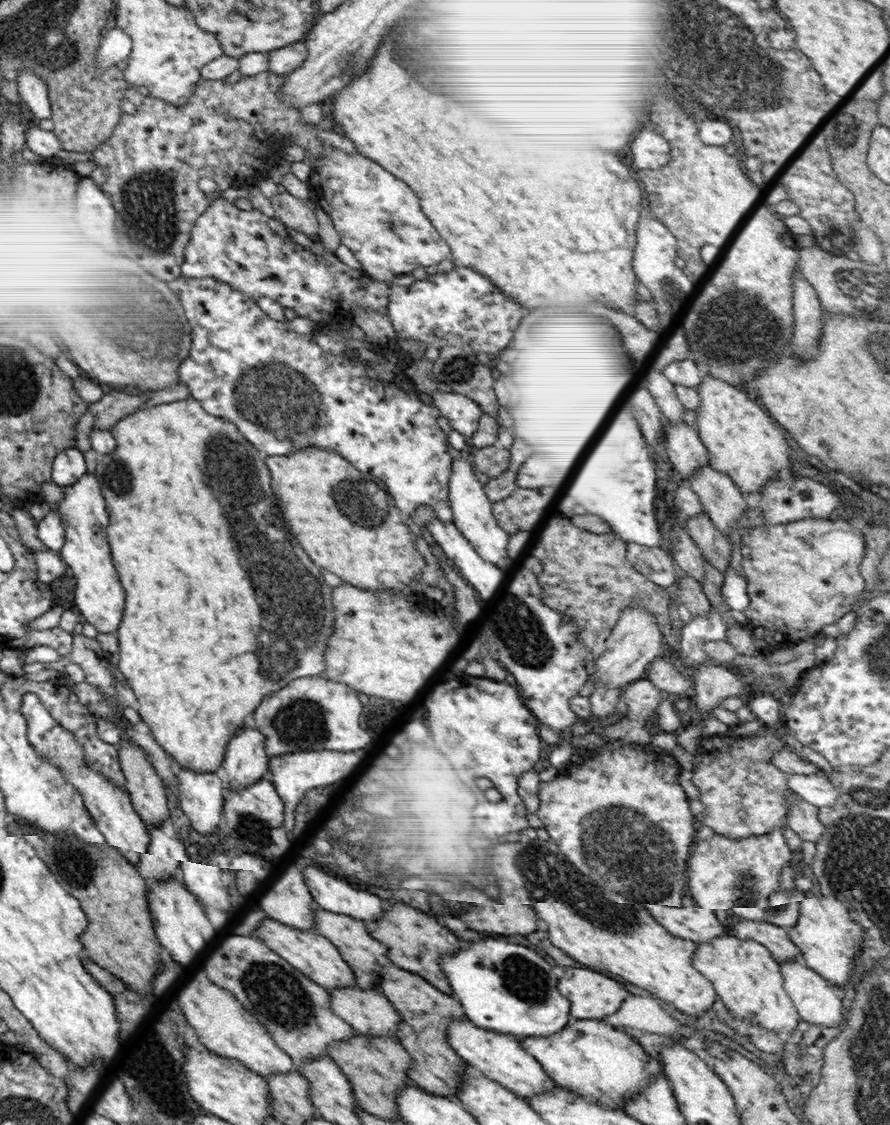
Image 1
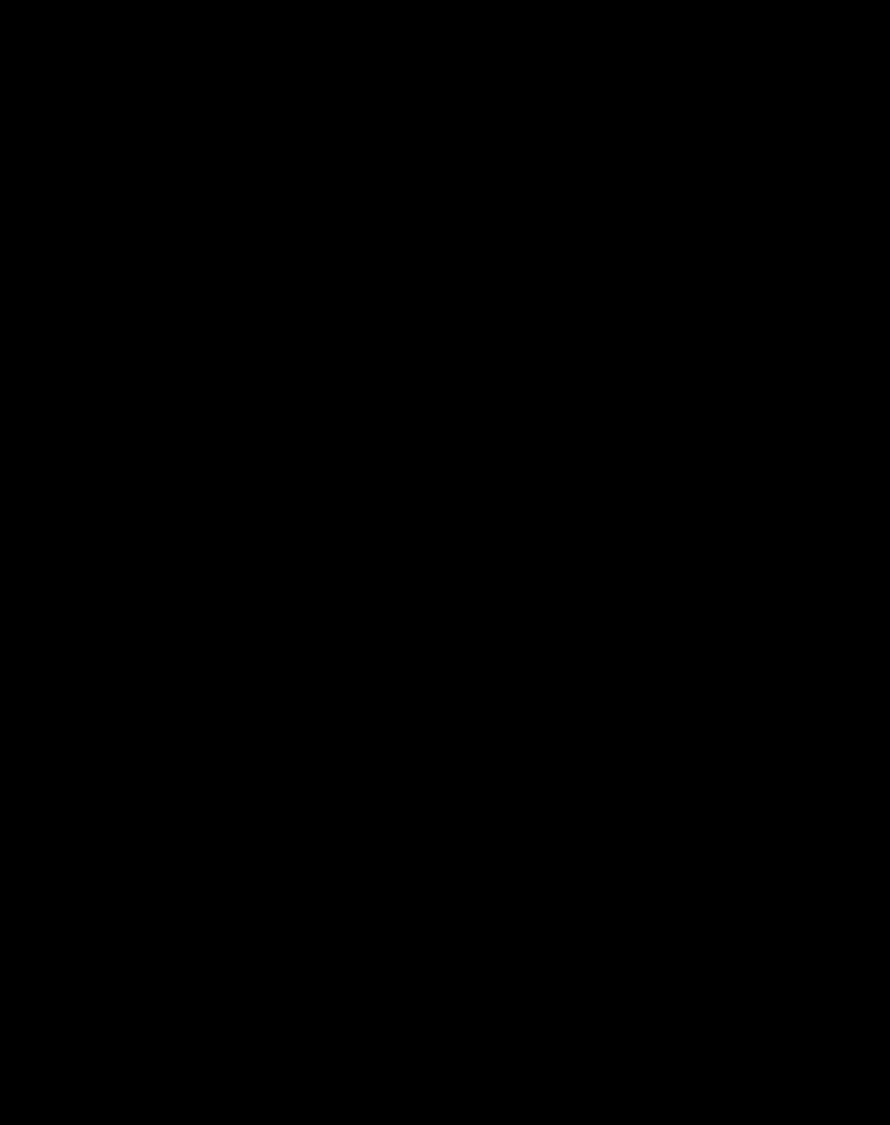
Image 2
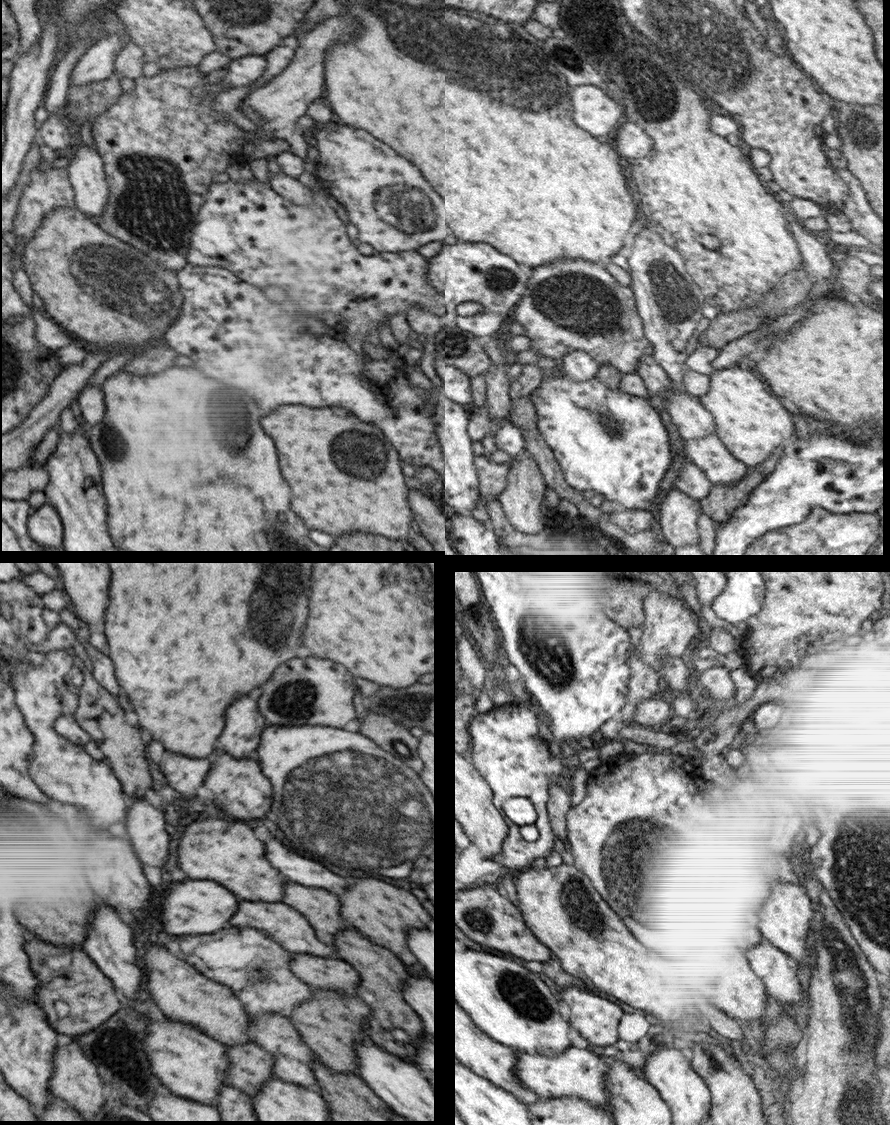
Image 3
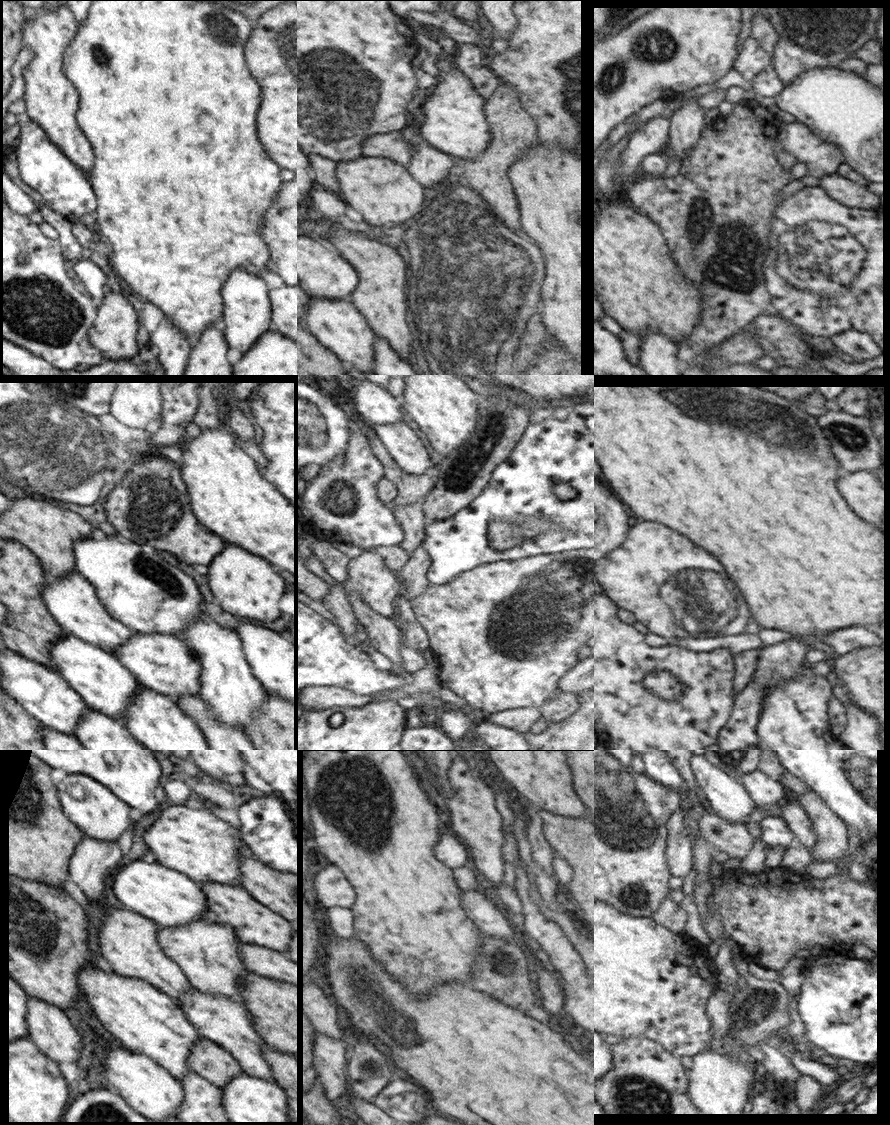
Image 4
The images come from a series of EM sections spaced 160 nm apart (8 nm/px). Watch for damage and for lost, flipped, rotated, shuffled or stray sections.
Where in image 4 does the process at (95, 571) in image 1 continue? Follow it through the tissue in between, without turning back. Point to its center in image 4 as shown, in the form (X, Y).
(51, 99)

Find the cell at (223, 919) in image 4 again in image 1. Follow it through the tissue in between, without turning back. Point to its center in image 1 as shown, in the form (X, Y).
(308, 952)

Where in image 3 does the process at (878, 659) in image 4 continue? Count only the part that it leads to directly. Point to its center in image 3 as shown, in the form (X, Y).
(574, 305)

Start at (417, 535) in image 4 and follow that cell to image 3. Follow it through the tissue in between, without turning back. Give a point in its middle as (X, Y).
(710, 584)

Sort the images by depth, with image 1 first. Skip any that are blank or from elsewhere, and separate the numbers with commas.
1, 3, 4

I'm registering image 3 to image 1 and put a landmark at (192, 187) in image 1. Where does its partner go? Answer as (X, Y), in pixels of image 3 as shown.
(202, 174)

